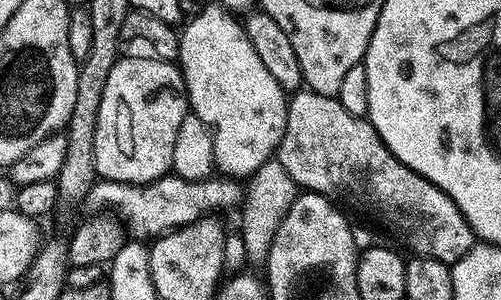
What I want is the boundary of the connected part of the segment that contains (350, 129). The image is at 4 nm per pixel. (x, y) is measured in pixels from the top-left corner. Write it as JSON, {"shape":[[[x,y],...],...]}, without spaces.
{"shape":[[[307,88],[295,91],[287,99],[287,104],[288,119],[278,147],[278,159],[297,187],[331,198],[343,204],[349,211],[352,209],[365,214],[393,238],[393,243],[401,242],[406,249],[412,250],[408,252],[413,255],[451,264],[472,250],[472,225],[465,220],[463,212],[456,207],[454,200],[450,200],[450,196],[446,196],[446,192],[439,190],[430,180],[399,162],[384,145],[371,122],[346,112],[339,97],[327,98]]]}

